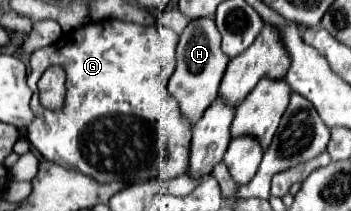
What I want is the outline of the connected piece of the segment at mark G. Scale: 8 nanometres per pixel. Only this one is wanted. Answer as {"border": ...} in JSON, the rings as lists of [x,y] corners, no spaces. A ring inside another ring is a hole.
{"border":[[[100,20],[84,24],[72,32],[66,32],[58,42],[38,48],[30,56],[28,86],[32,88],[32,108],[36,120],[28,126],[30,144],[50,162],[78,170],[92,176],[98,182],[146,182],[148,178],[178,178],[188,168],[190,154],[190,124],[182,120],[178,102],[168,94],[168,80],[172,76],[172,62],[176,62],[178,34],[152,24],[140,26],[122,20]],[[58,64],[66,70],[66,96],[62,110],[42,108],[38,100],[38,80],[50,68]]]}

